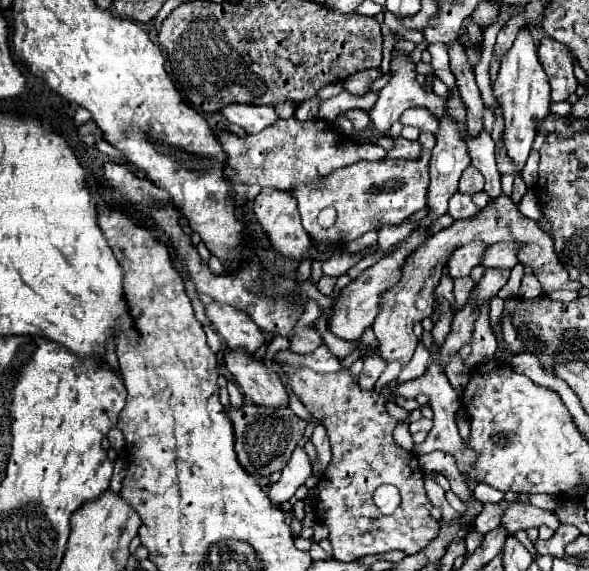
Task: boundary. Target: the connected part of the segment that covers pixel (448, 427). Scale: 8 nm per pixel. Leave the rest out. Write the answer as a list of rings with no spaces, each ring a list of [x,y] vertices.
[[[438,298],[438,300],[442,302],[442,318],[438,320],[438,324],[436,324],[434,330],[432,330],[432,336],[434,336],[434,356],[432,356],[432,364],[428,366],[428,370],[426,370],[420,378],[408,380],[408,382],[404,382],[402,386],[398,386],[398,388],[396,388],[396,394],[402,394],[404,398],[414,398],[416,394],[426,394],[426,396],[430,398],[430,406],[432,406],[432,410],[434,410],[434,428],[428,432],[426,442],[414,446],[414,454],[418,456],[418,454],[426,454],[426,452],[432,452],[432,450],[450,452],[450,454],[454,456],[456,464],[458,464],[458,470],[460,470],[460,472],[470,472],[472,464],[476,462],[474,458],[476,458],[478,452],[474,452],[472,448],[466,448],[466,446],[464,446],[464,440],[462,440],[460,434],[458,434],[458,428],[456,428],[456,422],[454,422],[454,412],[460,408],[460,394],[450,386],[450,382],[448,382],[448,378],[446,378],[446,374],[444,374],[444,370],[442,370],[442,366],[440,366],[440,358],[442,358],[442,356],[440,356],[440,350],[442,350],[444,340],[446,340],[446,336],[448,336],[448,332],[450,332],[452,308],[450,308],[450,302],[448,302],[448,300],[444,300],[444,298]]]

